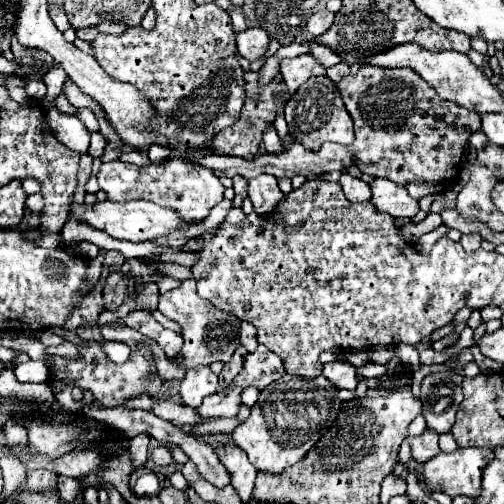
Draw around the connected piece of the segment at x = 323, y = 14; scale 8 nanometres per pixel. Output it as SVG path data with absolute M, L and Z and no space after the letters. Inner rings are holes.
M320 10L320 12L314 12L308 18L306 28L308 28L308 32L312 36L320 36L320 34L324 34L332 26L332 22L334 22L334 14L328 12L328 10Z

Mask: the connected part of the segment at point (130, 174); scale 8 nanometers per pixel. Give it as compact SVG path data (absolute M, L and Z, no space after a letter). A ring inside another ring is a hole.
M168 158L158 166L148 164L142 168L114 160L100 166L98 182L110 202L150 200L154 204L178 210L178 214L190 222L204 220L224 194L224 186L220 184L218 176L212 174L212 170L208 170L206 166L200 166L194 158Z

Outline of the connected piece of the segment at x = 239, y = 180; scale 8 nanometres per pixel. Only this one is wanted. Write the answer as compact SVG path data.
M234 176L232 182L234 182L232 188L234 188L234 192L236 192L236 196L234 196L234 206L240 208L240 206L242 206L242 200L246 198L246 186L248 186L248 180L242 178L242 176Z

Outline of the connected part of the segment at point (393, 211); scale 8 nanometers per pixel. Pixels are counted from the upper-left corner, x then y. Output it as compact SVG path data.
M372 178L370 182L370 190L372 190L372 204L384 212L390 214L394 218L412 218L416 216L418 208L418 200L414 200L408 190L404 190L400 184L390 182L388 178Z

